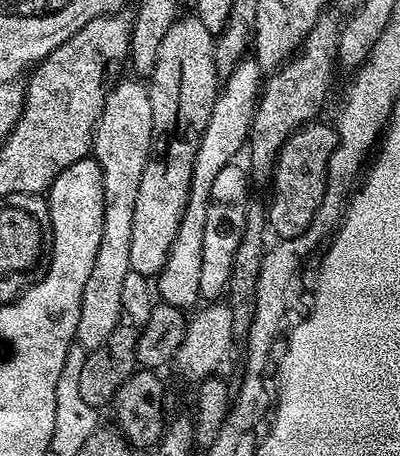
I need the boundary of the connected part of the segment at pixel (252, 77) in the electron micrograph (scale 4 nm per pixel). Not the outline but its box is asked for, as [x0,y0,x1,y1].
[154,59,262,310]

